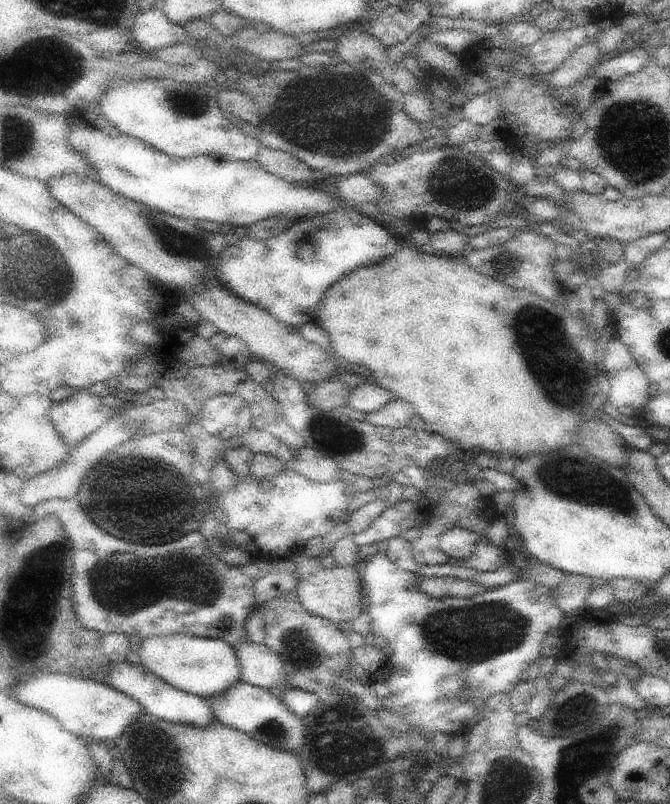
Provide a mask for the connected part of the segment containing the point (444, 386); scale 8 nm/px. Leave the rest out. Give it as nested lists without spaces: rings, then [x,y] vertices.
[[[404,246],[398,252],[382,258],[380,264],[370,264],[366,268],[356,268],[342,280],[338,280],[328,292],[324,292],[324,298],[320,300],[316,308],[316,322],[328,338],[330,338],[331,352],[342,360],[355,365],[368,368],[371,374],[370,380],[382,386],[395,397],[412,404],[417,416],[421,417],[428,430],[444,437],[465,452],[478,450],[488,450],[496,452],[502,459],[511,458],[517,462],[536,456],[536,454],[548,454],[560,448],[568,448],[570,444],[580,444],[580,426],[596,417],[595,405],[604,394],[604,381],[602,380],[602,368],[596,357],[597,339],[600,333],[592,328],[589,322],[584,326],[584,317],[581,312],[572,314],[568,308],[569,302],[564,306],[558,306],[540,294],[535,294],[530,290],[516,290],[501,280],[490,278],[478,270],[474,270],[468,262],[460,256],[437,255],[433,251],[425,248]]]

